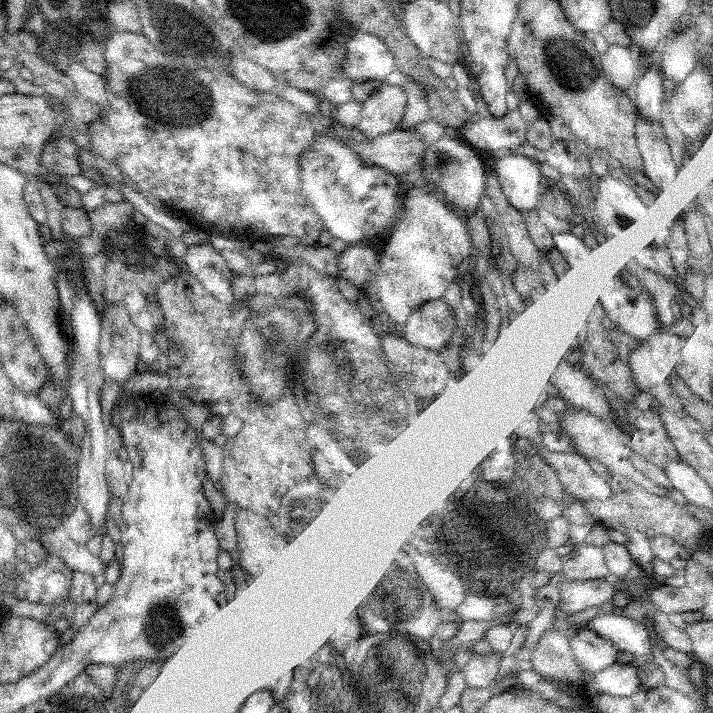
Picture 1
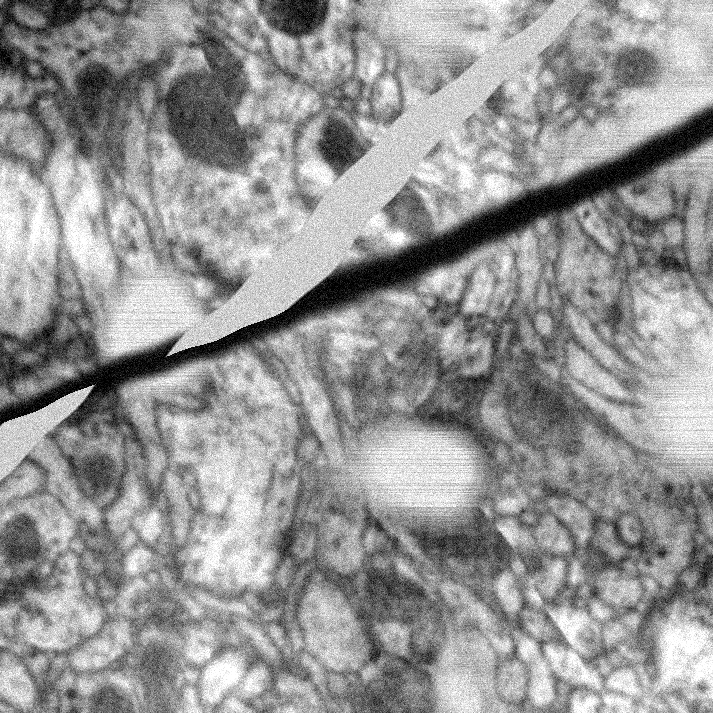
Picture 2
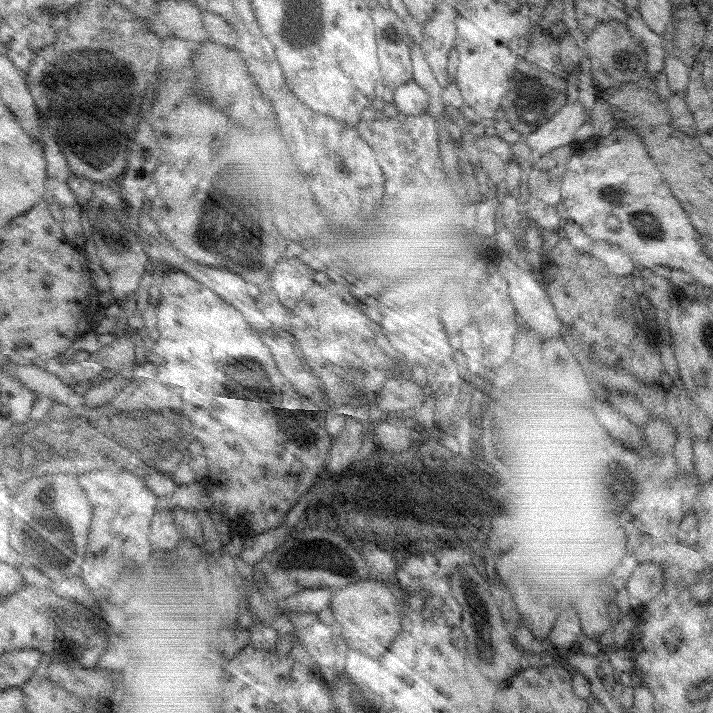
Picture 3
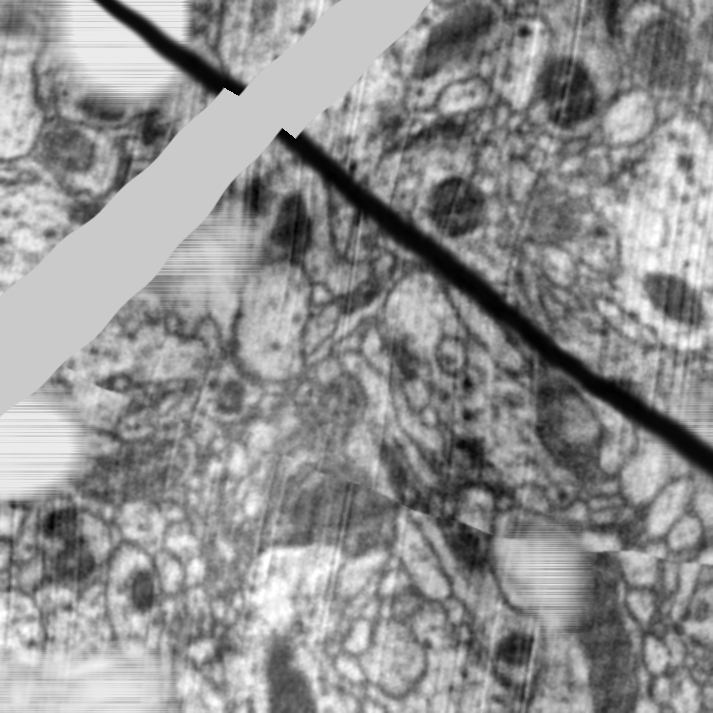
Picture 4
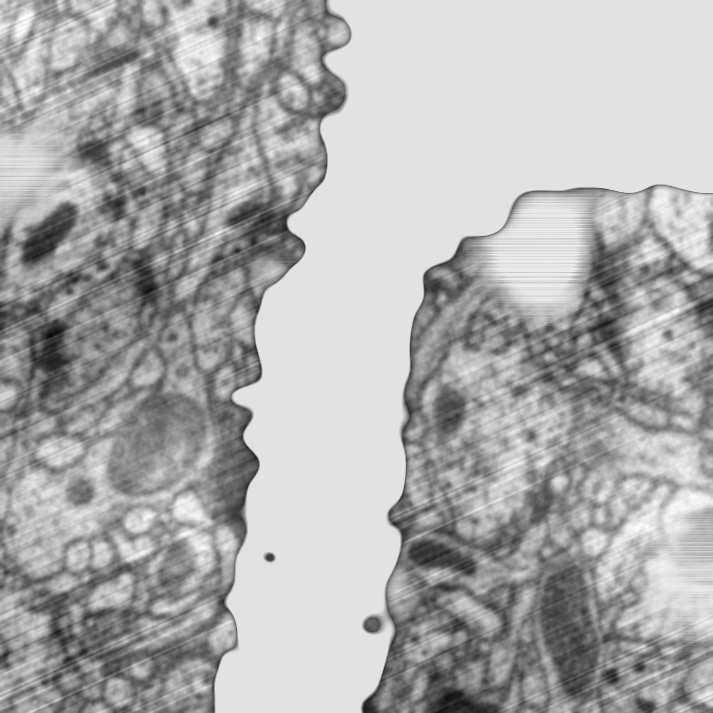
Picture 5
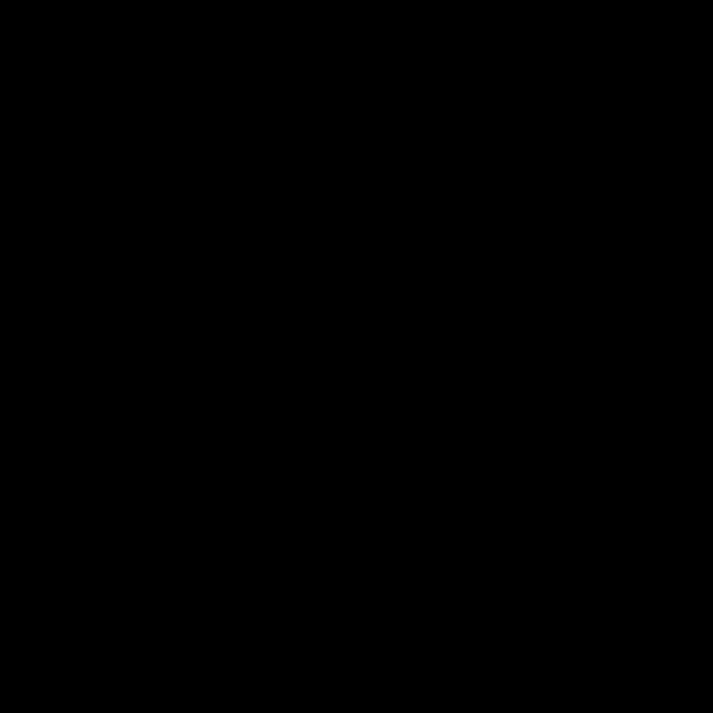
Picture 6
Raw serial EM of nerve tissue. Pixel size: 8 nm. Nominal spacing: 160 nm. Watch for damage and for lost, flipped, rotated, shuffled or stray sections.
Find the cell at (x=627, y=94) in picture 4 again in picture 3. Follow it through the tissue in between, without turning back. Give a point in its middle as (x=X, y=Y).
(x=556, y=133)

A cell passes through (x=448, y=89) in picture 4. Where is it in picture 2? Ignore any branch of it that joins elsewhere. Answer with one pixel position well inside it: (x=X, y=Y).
(x=385, y=97)

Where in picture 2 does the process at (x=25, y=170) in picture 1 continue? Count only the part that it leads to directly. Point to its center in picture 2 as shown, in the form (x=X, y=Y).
(x=24, y=134)

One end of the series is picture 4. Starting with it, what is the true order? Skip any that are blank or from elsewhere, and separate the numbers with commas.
4, 3, 5, 2, 1

